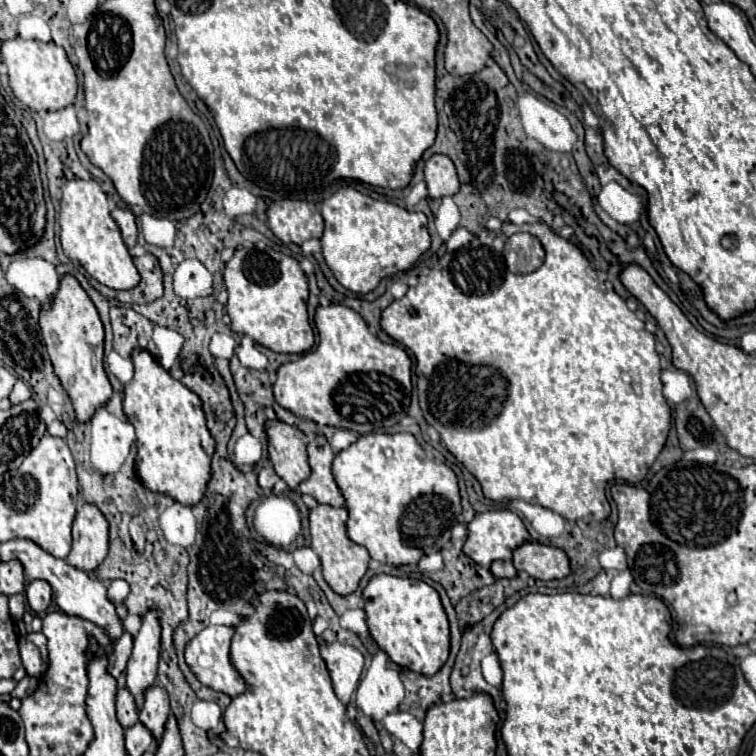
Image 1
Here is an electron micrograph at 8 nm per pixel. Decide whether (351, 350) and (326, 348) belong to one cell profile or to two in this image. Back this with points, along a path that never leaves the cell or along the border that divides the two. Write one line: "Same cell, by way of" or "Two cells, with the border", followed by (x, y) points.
Same cell, by way of (341, 360)

